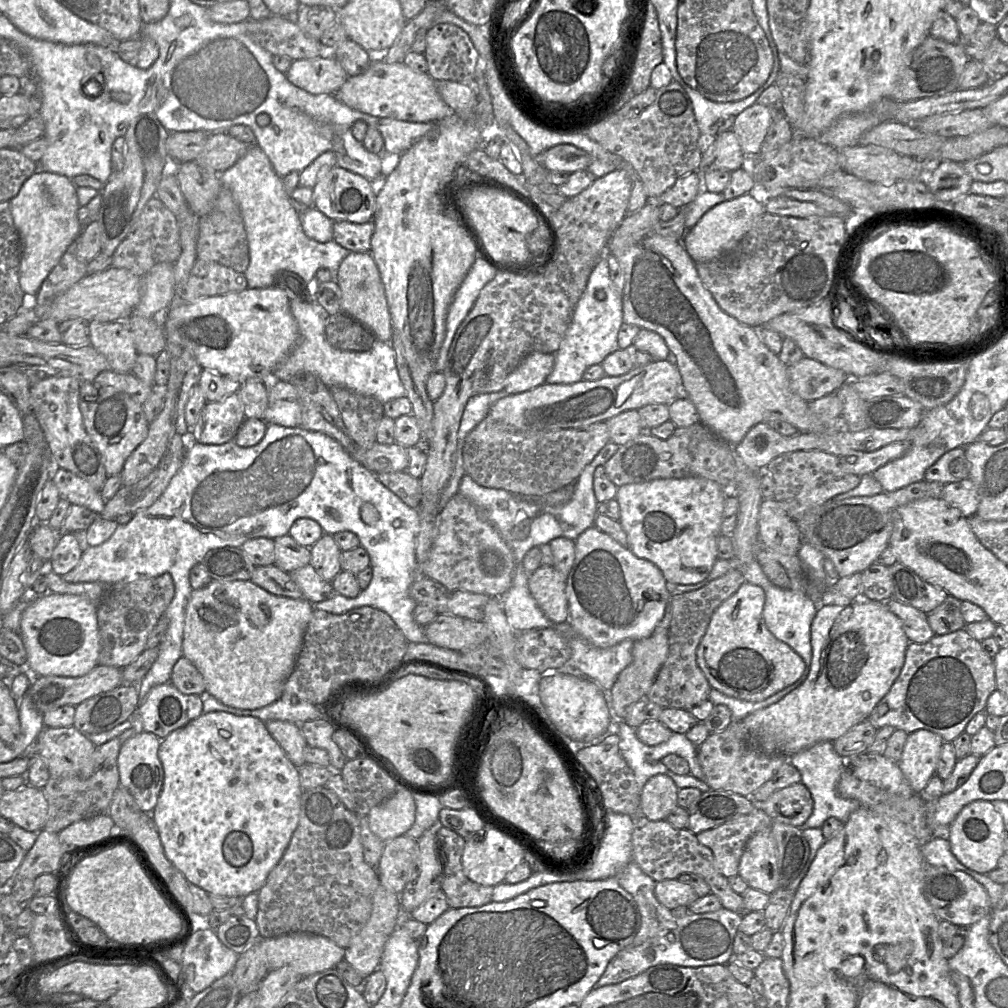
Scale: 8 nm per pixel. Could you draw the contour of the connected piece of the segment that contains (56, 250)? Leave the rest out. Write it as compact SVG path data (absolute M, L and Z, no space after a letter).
M45 171L36 172L24 182L19 193L9 200L14 225L20 235L23 246L19 283L25 294L33 296L37 294L43 281L83 230L77 218L80 205L76 189L77 187L73 181L65 175Z

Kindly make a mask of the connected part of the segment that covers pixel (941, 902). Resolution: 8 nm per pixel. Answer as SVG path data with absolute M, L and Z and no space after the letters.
M926 865L924 895L940 921L956 926L971 926L990 914L991 900L985 888L974 878L962 871L950 871L945 867Z

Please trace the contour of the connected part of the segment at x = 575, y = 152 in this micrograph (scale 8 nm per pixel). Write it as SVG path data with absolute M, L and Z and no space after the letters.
M571 144L553 146L535 157L539 157L539 162L548 171L567 173L587 169L591 162L591 157L585 151Z

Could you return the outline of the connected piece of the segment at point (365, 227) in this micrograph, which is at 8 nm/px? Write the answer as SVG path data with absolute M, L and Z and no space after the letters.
M335 221L333 239L351 252L370 252L374 222L357 224L349 221Z

